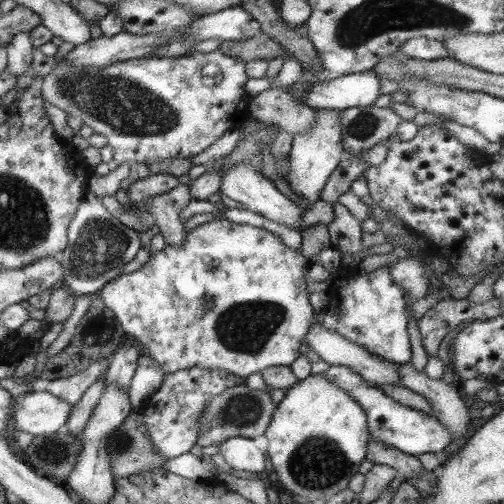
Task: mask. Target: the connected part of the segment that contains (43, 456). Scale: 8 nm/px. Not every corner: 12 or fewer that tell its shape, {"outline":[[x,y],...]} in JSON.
{"outline":[[66,426],[33,436],[22,458],[63,485],[75,467],[80,434]]}

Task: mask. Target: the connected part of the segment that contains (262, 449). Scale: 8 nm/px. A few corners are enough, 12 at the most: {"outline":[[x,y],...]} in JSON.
{"outline":[[231,437],[218,453],[233,471],[264,471],[267,439]]}

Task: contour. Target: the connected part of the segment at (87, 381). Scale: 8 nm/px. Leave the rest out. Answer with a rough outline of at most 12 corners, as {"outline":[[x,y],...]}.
{"outline":[[107,358],[68,378],[54,379],[45,391],[75,405],[108,368]]}

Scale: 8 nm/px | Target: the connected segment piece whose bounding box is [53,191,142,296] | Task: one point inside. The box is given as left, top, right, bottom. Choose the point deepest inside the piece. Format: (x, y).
(98, 245)

